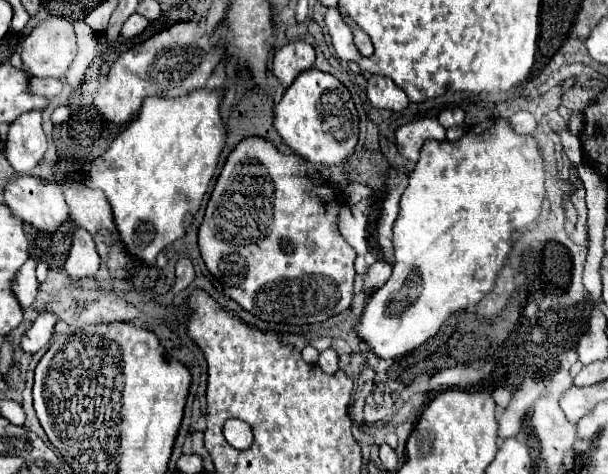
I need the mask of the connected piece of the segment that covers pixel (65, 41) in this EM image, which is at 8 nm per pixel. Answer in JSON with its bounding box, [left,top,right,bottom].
[20,16,76,80]

